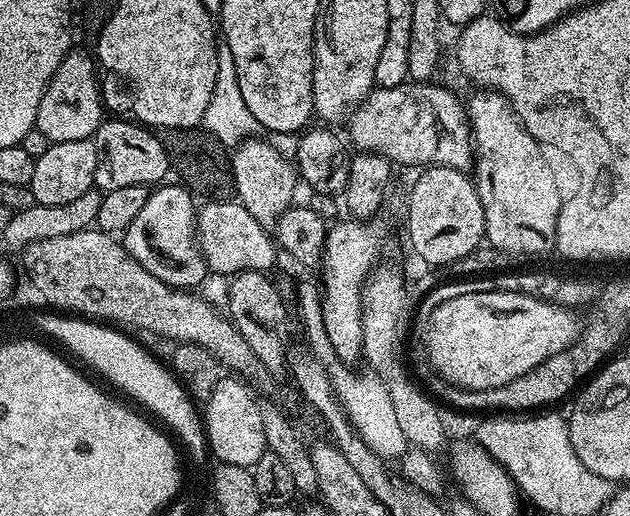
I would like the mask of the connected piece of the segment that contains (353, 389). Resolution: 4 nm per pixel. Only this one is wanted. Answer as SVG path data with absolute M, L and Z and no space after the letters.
M300 283L296 287L296 303L300 306L300 319L304 322L304 331L308 334L306 340L307 346L319 355L325 367L328 369L328 376L332 382L334 393L338 397L338 401L344 407L348 419L352 423L352 428L356 430L357 435L362 441L366 441L366 445L370 445L370 449L374 449L374 453L385 457L403 456L406 450L406 440L398 425L397 416L394 414L394 404L390 401L390 393L386 389L386 385L379 380L378 376L369 369L362 370L359 375L356 371L351 371L343 362L338 361L338 354L332 347L330 337L326 337L326 325L322 317L322 304L324 304L324 296L321 288L316 287L312 283Z

